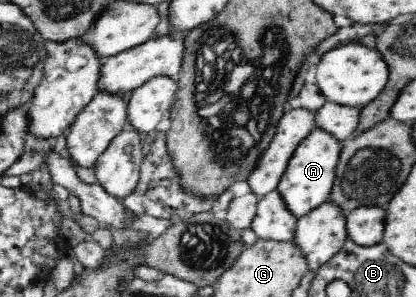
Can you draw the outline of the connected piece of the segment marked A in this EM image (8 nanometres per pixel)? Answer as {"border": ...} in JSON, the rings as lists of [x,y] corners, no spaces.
{"border":[[[317,126],[295,149],[294,158],[287,167],[286,175],[277,190],[286,199],[291,213],[299,219],[309,211],[323,205],[331,197],[335,180],[338,178],[337,166],[341,159],[342,142],[333,133]]]}

